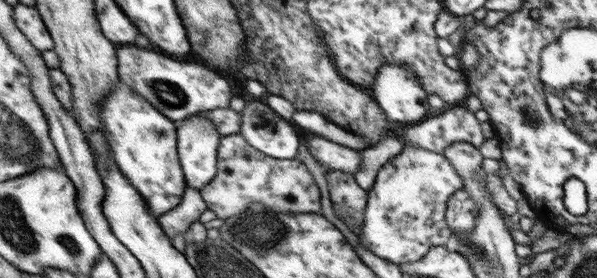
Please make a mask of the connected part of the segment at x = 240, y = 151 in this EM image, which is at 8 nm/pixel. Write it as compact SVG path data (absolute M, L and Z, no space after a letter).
M239 132L220 139L216 177L201 189L201 196L207 208L222 220L248 210L250 204L262 204L271 212L290 214L321 213L322 208L320 190L298 157L274 159L250 146Z

